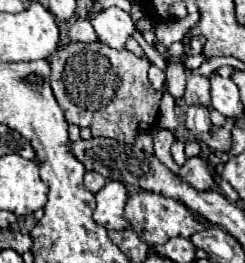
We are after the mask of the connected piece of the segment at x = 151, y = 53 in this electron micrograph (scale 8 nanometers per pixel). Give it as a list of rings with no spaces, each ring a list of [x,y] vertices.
[[[135,30],[135,32],[133,32],[132,37],[135,38],[137,42],[139,42],[139,45],[143,48],[143,51],[145,52],[145,55],[148,58],[148,60],[165,72],[167,67],[165,60],[153,46],[149,45],[145,41],[142,34],[139,34],[139,32]]]

